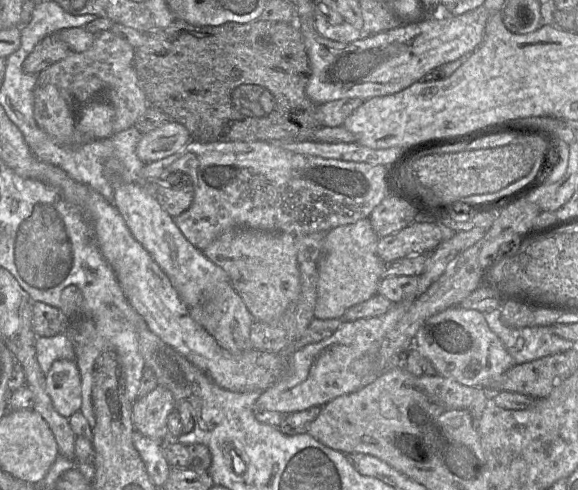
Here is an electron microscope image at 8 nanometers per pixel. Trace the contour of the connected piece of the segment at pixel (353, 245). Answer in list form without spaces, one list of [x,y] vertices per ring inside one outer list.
[[[369,218],[336,227],[325,234],[318,260],[318,289],[314,317],[320,320],[342,319],[352,306],[378,293],[383,264],[377,252],[379,237]]]

